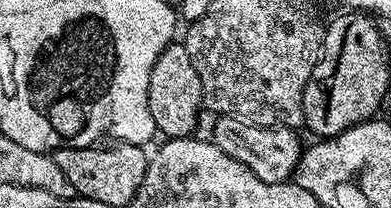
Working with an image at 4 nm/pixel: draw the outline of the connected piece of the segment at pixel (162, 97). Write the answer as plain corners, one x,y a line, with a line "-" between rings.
174,40
155,60
155,68
151,68
151,84
147,84
147,104
151,108
151,116
157,125
157,134
165,138
187,138
197,127
197,118
203,109
203,88
199,80
199,72
195,72
195,64
191,64
191,52
187,52
184,41

